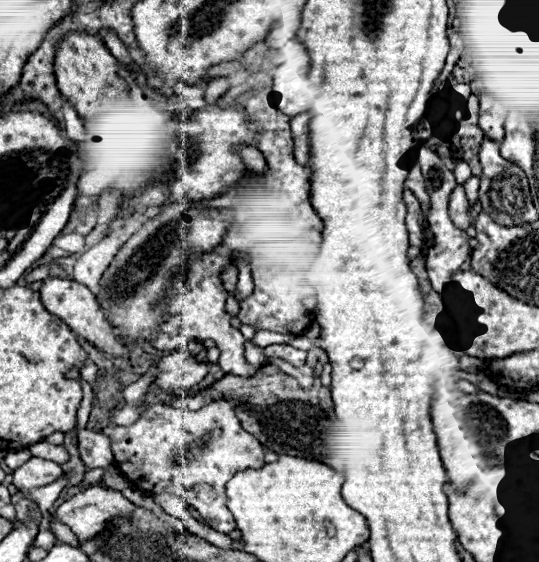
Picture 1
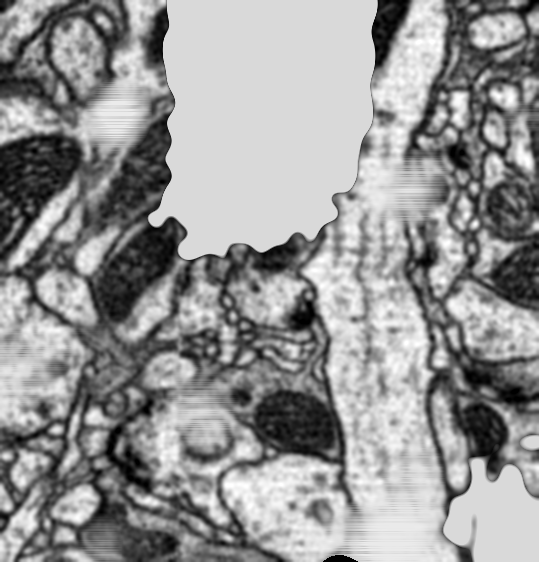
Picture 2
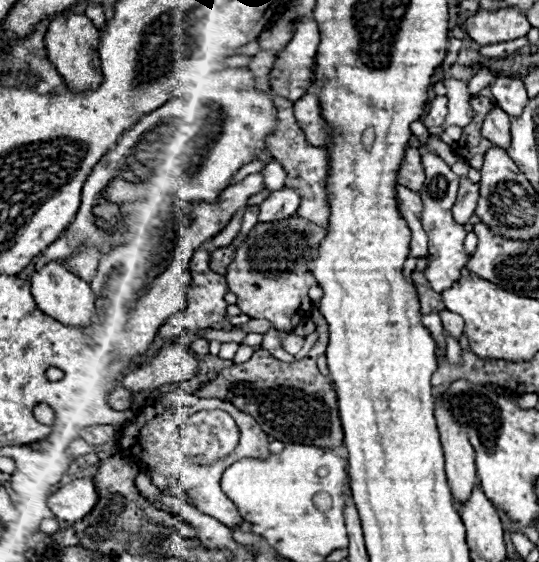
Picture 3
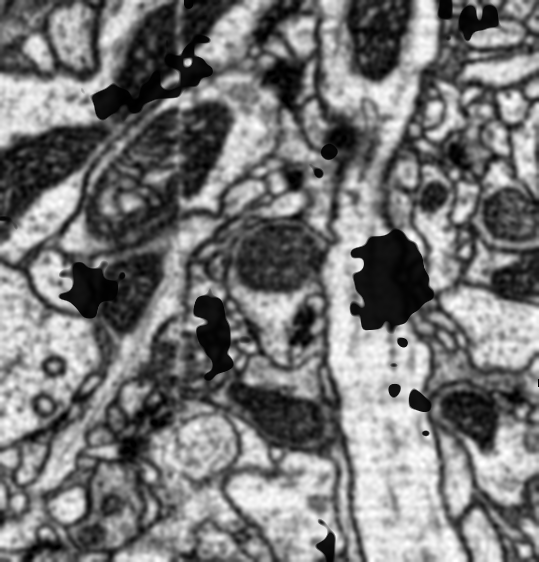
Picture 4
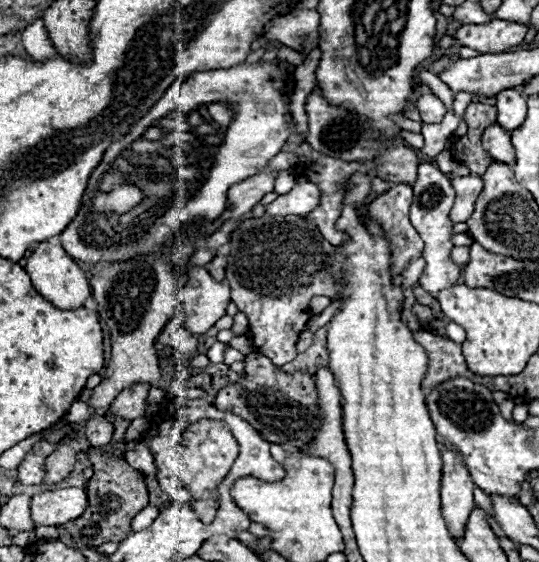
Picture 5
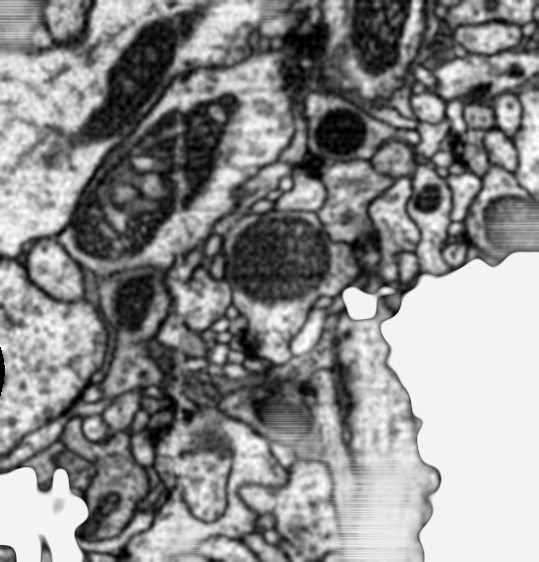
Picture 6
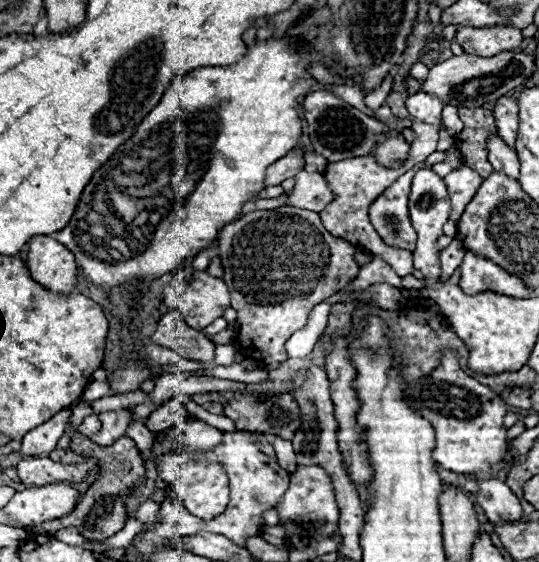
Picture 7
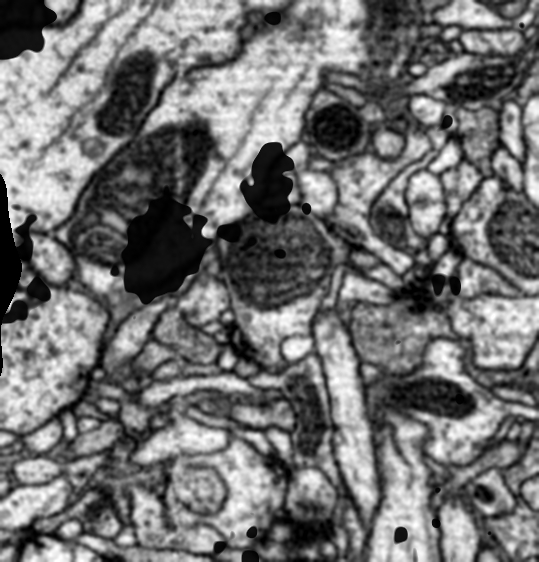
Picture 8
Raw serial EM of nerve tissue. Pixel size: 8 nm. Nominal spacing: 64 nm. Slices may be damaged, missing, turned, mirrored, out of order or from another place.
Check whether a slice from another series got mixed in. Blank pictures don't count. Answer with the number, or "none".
none

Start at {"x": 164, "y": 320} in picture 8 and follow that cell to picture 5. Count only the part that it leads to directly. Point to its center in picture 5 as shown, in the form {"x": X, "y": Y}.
{"x": 175, "y": 335}

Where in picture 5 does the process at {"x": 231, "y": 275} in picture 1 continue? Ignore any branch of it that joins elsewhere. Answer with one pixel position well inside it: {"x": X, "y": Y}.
{"x": 218, "y": 268}

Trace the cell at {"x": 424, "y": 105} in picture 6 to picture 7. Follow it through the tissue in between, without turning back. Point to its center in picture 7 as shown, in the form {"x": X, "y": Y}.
{"x": 429, "y": 109}

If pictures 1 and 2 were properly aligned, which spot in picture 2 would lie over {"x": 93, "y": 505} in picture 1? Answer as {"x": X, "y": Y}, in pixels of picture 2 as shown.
{"x": 90, "y": 498}

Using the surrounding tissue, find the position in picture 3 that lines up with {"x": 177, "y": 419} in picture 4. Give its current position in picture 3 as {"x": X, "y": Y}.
{"x": 179, "y": 413}

